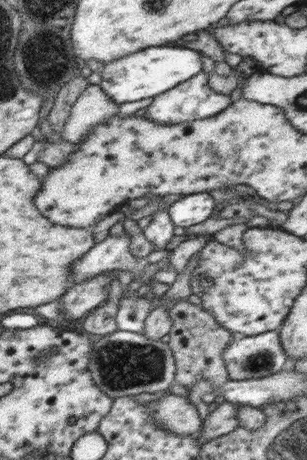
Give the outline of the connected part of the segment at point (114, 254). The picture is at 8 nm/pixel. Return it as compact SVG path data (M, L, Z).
M129 233L120 236L108 235L71 265L73 285L83 283L95 275L107 271L131 271L138 279L147 265L160 262L168 255L168 249L155 250L145 257L135 257L129 250Z

